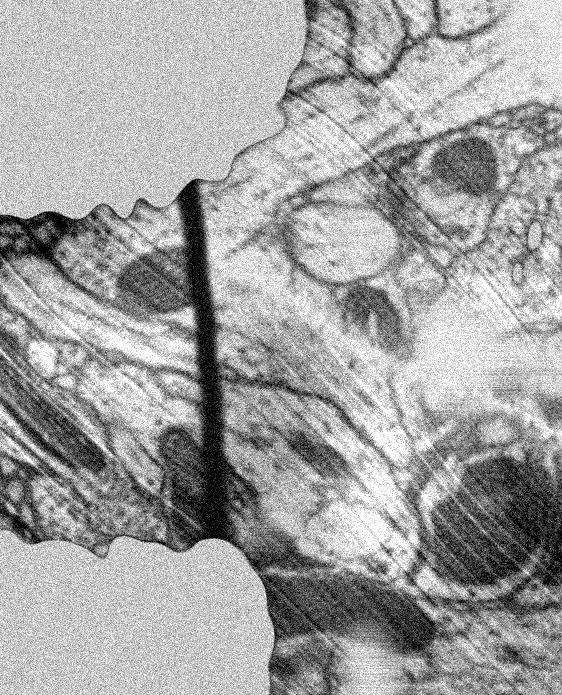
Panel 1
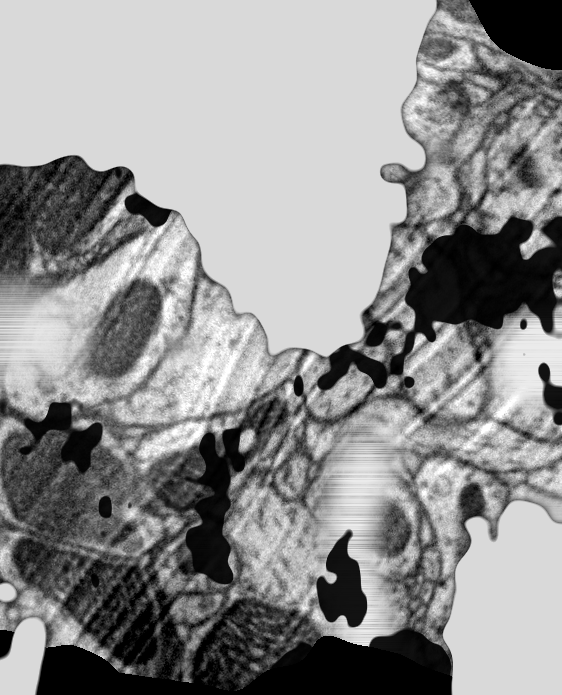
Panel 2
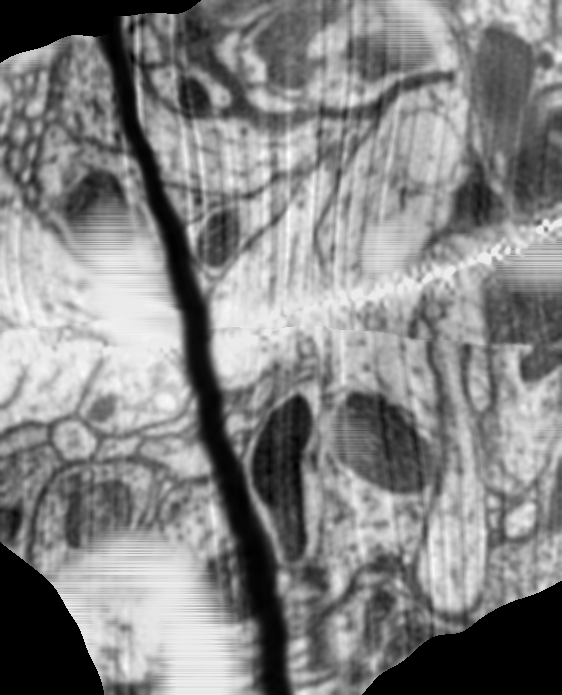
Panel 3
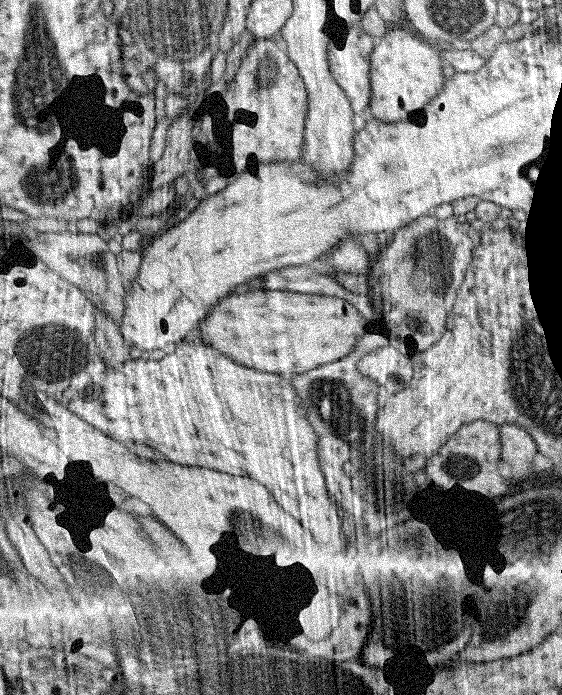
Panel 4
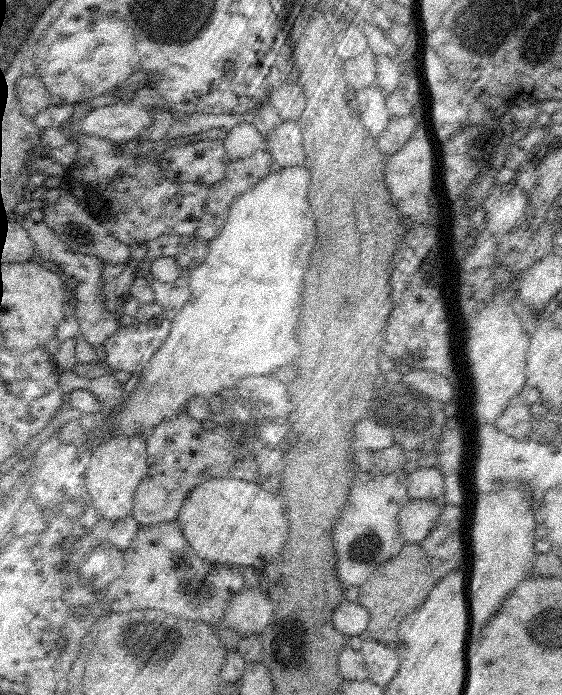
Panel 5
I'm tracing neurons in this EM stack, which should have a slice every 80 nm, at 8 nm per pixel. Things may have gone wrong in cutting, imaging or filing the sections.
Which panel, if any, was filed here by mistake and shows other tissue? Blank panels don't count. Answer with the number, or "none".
5

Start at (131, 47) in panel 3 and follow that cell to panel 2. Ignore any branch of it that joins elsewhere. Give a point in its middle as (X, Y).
(193, 608)

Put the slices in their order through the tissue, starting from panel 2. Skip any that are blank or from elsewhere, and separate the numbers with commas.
2, 4, 1, 3

